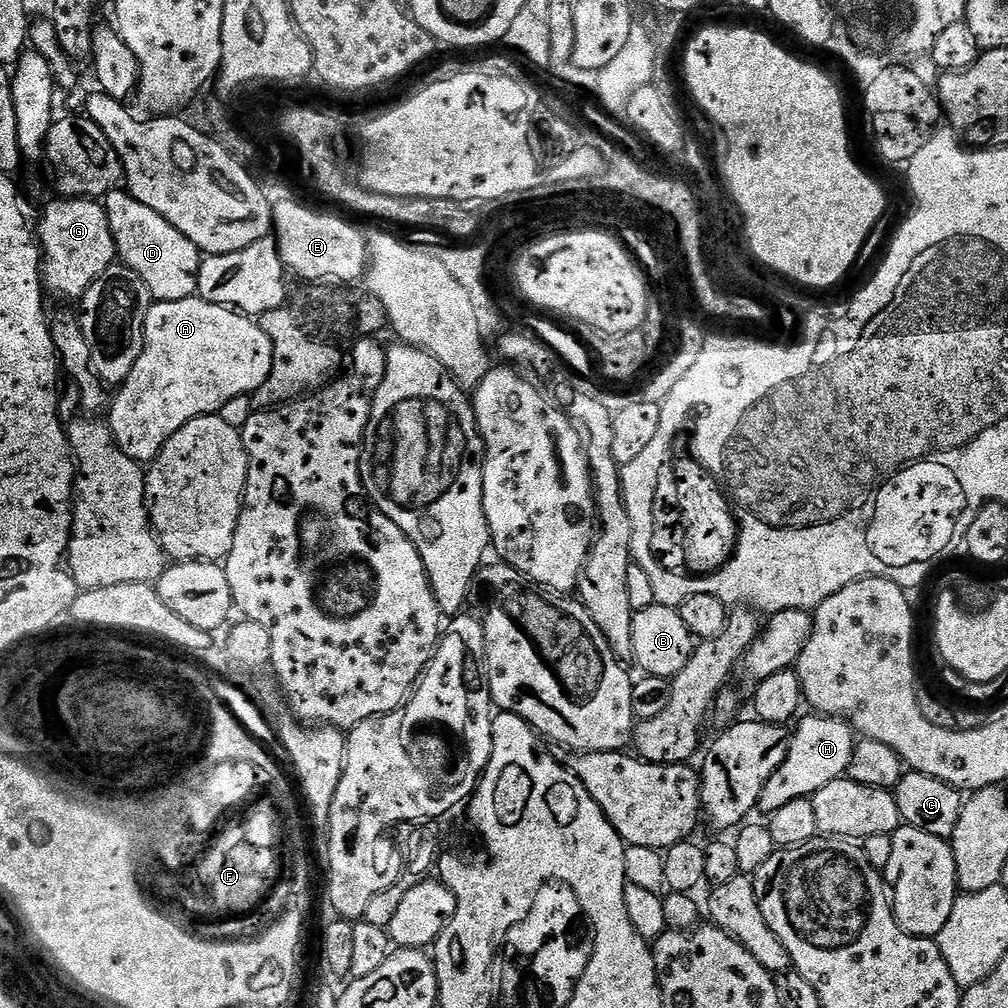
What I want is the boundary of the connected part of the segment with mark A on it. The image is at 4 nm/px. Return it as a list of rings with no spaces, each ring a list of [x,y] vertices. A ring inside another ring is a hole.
[[[199,295],[185,300],[161,300],[153,303],[146,314],[144,323],[144,345],[142,354],[138,354],[138,362],[134,362],[134,370],[124,383],[119,385],[120,392],[111,397],[110,411],[106,419],[112,428],[116,445],[131,460],[151,462],[166,446],[166,442],[186,422],[199,416],[211,416],[219,413],[230,398],[251,396],[270,378],[274,350],[266,330],[253,317],[236,311],[235,308],[223,308],[201,300]]]

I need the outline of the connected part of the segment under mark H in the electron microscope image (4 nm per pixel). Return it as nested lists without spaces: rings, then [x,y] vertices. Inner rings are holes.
[[[808,714],[802,720],[795,725],[796,732],[794,728],[791,733],[786,762],[782,762],[782,766],[766,784],[766,790],[762,790],[758,805],[761,813],[771,814],[786,806],[786,802],[815,796],[822,786],[830,786],[830,782],[841,779],[847,773],[852,755],[856,753],[857,737],[847,720],[836,720],[833,716],[819,714]]]

